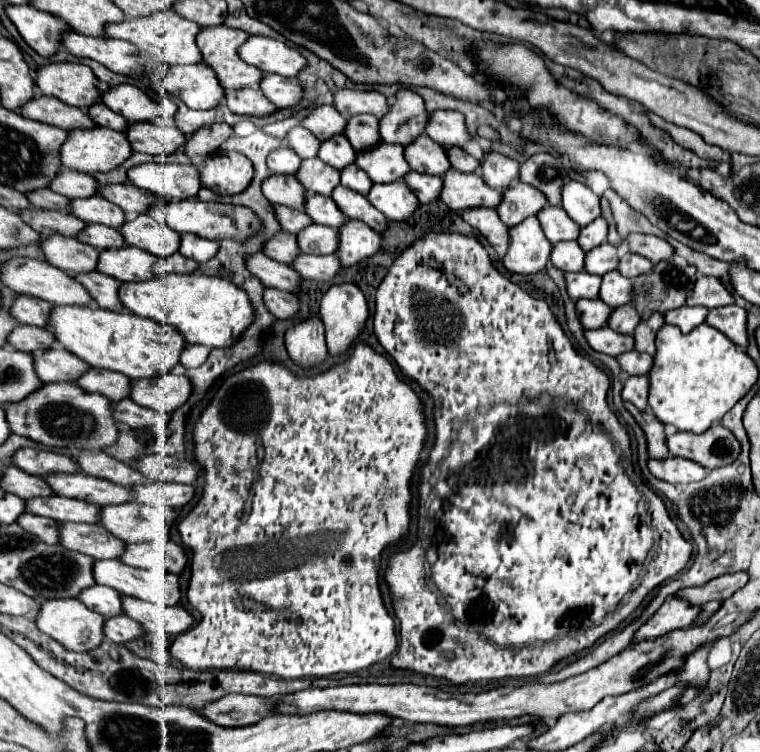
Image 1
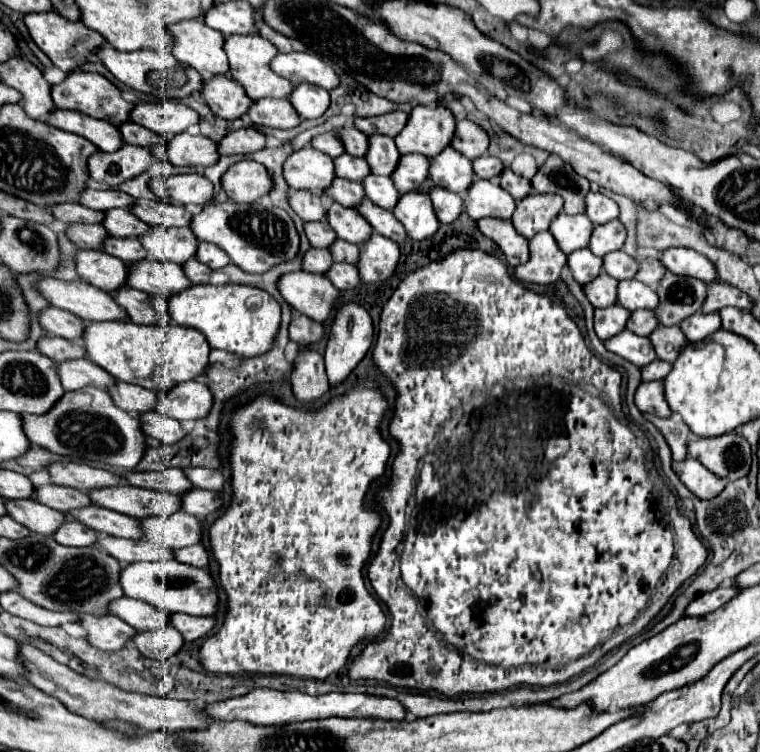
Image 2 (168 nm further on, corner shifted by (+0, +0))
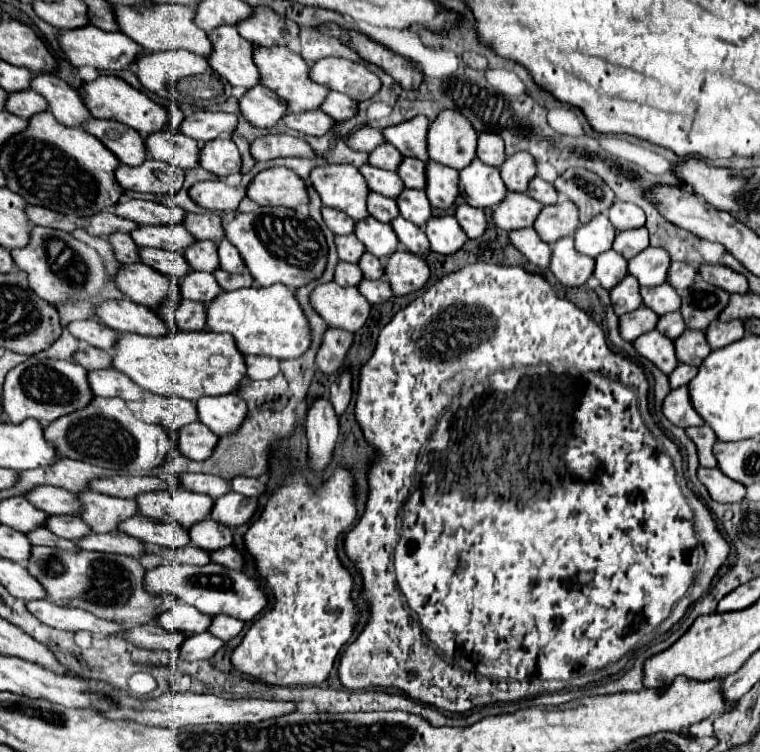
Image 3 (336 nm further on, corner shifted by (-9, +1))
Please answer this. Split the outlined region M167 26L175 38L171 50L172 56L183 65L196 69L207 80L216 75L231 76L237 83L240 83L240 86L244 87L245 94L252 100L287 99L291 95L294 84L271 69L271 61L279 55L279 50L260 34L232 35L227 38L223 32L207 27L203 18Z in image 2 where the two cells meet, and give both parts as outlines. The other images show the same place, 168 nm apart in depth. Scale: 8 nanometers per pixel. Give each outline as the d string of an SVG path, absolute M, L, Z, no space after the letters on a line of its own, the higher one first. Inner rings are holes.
M203 18L167 26L175 38L172 56L180 63L193 67L207 80L216 75L229 74L228 55L224 50L227 37L223 32L207 27Z
M260 34L232 35L225 39L224 50L228 55L230 72L228 76L244 87L245 94L252 100L272 98L287 99L294 89L294 84L277 75L271 69L271 61L279 55L279 50L271 41Z

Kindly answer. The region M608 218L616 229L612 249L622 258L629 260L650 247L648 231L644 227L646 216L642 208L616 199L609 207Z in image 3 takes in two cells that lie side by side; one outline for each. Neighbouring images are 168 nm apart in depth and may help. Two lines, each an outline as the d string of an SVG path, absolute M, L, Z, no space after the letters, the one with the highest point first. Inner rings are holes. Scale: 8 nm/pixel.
M616 199L616 202L609 207L608 218L616 231L644 227L646 221L642 208L633 203L619 201L619 199Z
M645 227L616 231L612 249L622 258L629 260L637 256L645 248L650 247L648 231Z

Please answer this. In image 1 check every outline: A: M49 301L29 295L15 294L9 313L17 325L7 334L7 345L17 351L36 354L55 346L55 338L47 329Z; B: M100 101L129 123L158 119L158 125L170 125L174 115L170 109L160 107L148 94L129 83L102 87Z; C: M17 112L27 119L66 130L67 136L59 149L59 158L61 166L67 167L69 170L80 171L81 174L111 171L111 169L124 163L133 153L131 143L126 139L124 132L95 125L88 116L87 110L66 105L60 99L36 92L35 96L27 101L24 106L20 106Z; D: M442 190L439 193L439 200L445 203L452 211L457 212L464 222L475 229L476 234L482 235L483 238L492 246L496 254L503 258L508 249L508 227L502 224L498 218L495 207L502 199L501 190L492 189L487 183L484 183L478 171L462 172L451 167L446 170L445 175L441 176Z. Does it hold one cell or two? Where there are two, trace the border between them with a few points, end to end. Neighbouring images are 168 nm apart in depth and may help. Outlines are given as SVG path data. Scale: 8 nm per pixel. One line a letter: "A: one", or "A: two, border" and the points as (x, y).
A: two, border (17, 324), (31, 324), (46, 328)
B: one
C: two, border (95, 125), (71, 128), (66, 131)
D: two, border (494, 208), (472, 206), (460, 209), (457, 212)

